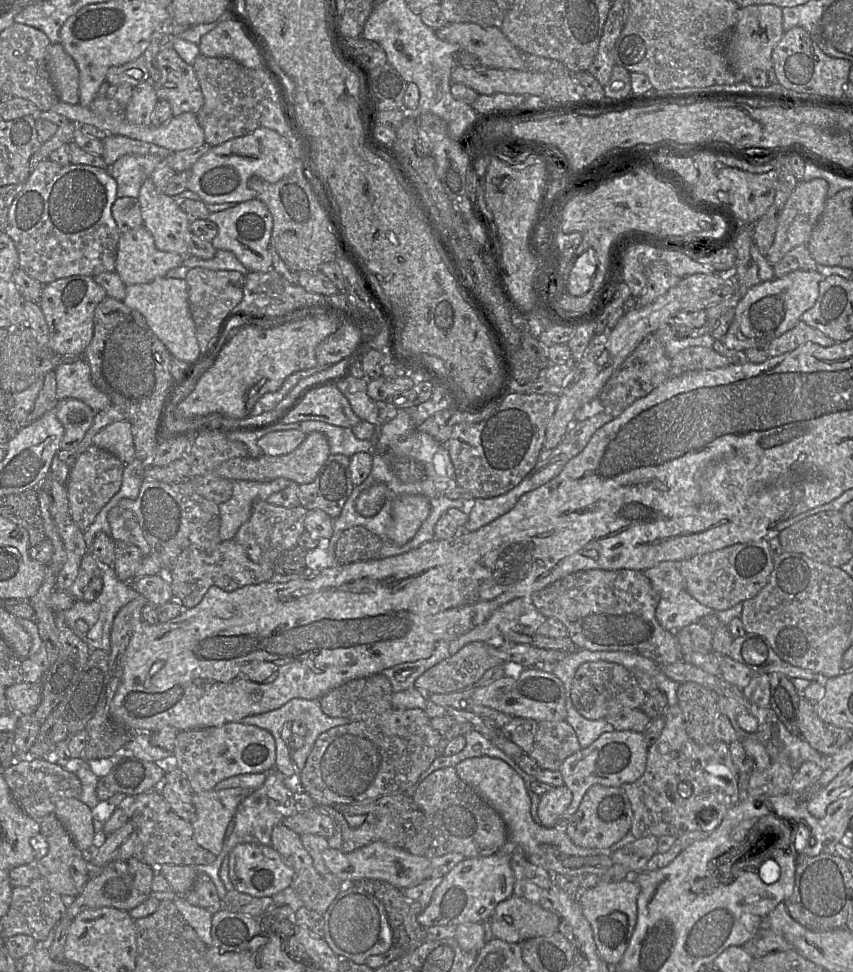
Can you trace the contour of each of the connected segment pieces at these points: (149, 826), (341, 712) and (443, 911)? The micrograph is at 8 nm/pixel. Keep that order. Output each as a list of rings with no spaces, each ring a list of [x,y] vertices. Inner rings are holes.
[[[159,789],[127,795],[117,808],[122,808],[134,823],[139,843],[133,856],[139,861],[148,865],[209,865],[215,860],[213,853],[196,842],[192,824],[172,810]]]
[[[382,673],[371,675],[365,678],[358,678],[348,681],[339,687],[336,687],[320,698],[320,704],[323,712],[330,717],[344,717],[349,723],[330,728],[321,733],[316,739],[314,746],[309,753],[305,766],[300,774],[301,790],[308,793],[317,805],[329,805],[335,803],[356,803],[363,800],[370,800],[384,795],[393,795],[404,793],[408,788],[414,785],[420,775],[429,768],[436,759],[437,746],[442,738],[442,733],[431,726],[430,718],[425,711],[420,708],[413,709],[396,709],[392,706],[391,699],[394,691],[389,679]]]
[[[499,851],[490,856],[465,858],[443,877],[429,905],[418,915],[418,922],[424,928],[481,923],[491,917],[500,902],[514,895],[514,884],[510,858],[506,853]]]

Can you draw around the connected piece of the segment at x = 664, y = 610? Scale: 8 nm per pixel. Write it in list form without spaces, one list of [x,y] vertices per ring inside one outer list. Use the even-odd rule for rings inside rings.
[[[683,590],[675,599],[661,598],[655,617],[665,630],[676,633],[679,629],[697,623],[702,617],[713,613],[714,610],[701,604]]]

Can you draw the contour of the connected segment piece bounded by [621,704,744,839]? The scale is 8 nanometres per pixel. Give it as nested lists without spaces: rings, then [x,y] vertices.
[[[678,704],[668,706],[664,713],[665,725],[656,740],[648,748],[644,774],[632,783],[623,784],[632,808],[630,833],[635,839],[653,835],[679,837],[691,831],[712,832],[722,821],[727,811],[743,797],[739,787],[739,774],[733,764],[728,744],[716,740],[709,745],[698,745],[686,733],[683,713]]]

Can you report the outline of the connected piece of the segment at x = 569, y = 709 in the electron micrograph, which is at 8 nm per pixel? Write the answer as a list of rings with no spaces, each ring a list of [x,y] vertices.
[[[570,696],[566,697],[566,722],[576,733],[581,748],[590,746],[603,733],[615,731],[605,719],[589,720],[584,718],[574,708]]]

